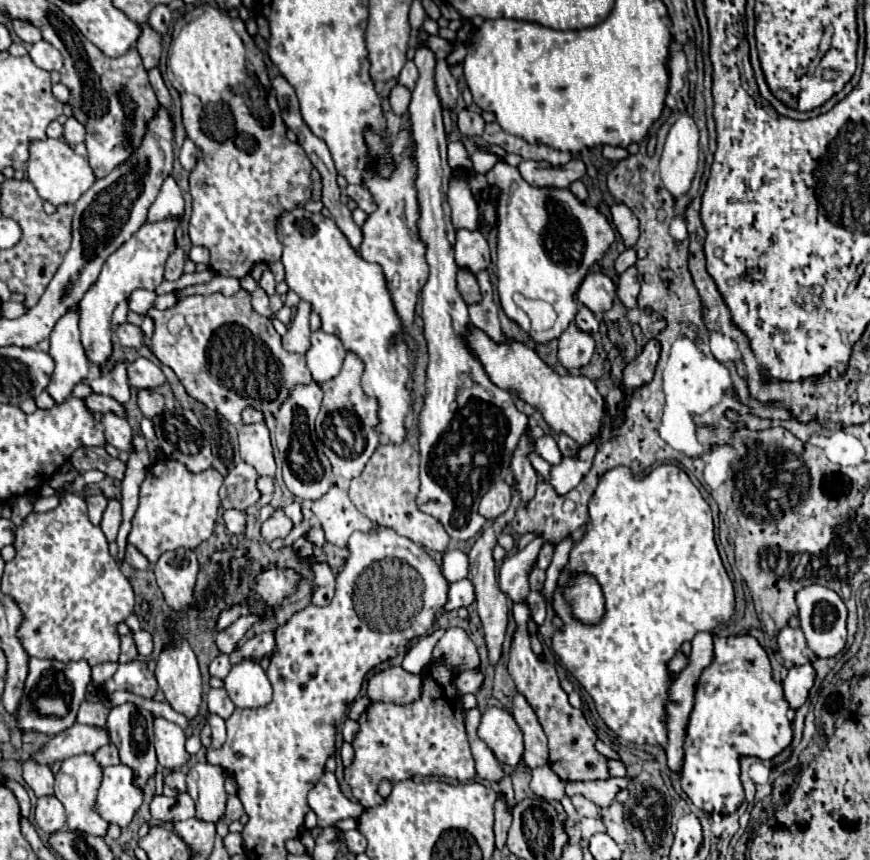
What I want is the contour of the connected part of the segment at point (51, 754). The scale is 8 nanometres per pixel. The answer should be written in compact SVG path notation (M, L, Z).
M74 723L68 731L58 733L46 747L34 753L38 763L52 765L54 761L64 761L80 753L96 753L100 747L110 745L110 733L106 727L92 727Z

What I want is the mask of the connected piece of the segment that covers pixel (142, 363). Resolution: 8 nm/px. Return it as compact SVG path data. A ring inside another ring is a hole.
M138 357L128 365L128 377L130 385L136 389L160 389L166 383L162 369L144 357Z

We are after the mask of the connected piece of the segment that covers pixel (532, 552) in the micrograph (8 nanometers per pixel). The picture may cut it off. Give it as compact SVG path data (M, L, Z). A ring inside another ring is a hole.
M534 539L526 549L522 549L518 555L512 555L504 559L499 571L499 587L514 603L524 601L530 589L528 589L528 569L538 557L538 551L542 547L542 539Z

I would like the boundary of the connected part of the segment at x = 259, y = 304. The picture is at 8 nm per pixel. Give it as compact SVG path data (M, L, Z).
M260 287L252 293L252 307L254 307L260 315L264 315L264 317L272 317L272 311L270 311L270 307L268 307L268 295L266 295Z

